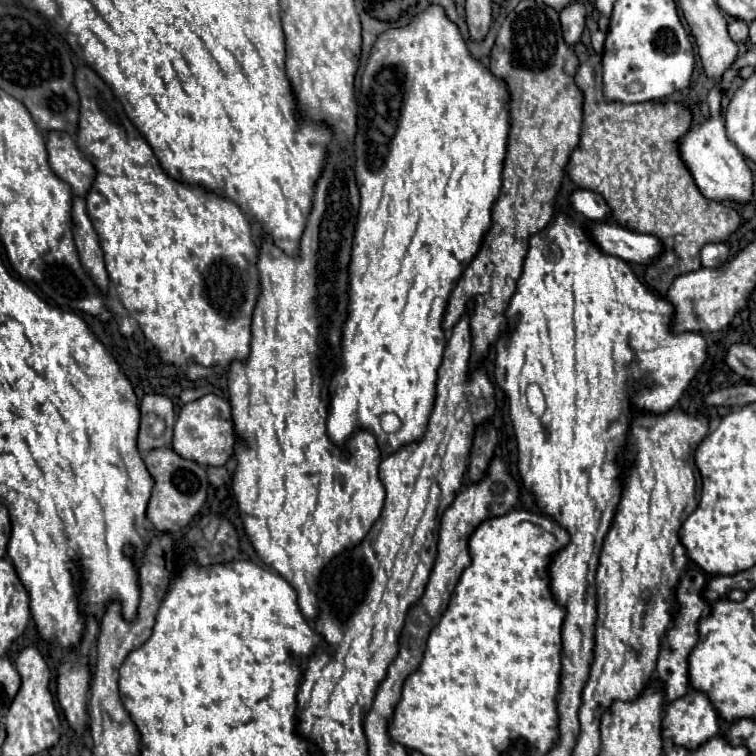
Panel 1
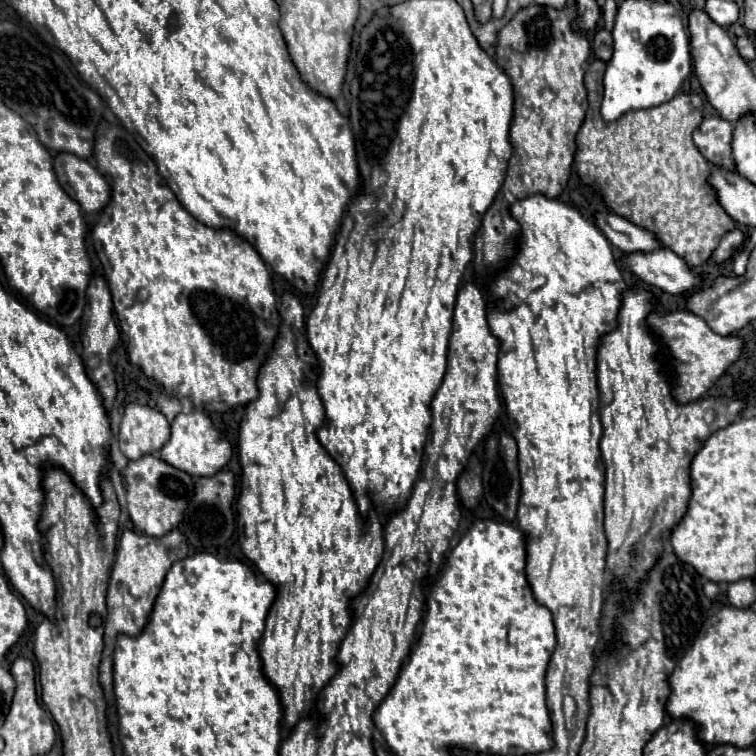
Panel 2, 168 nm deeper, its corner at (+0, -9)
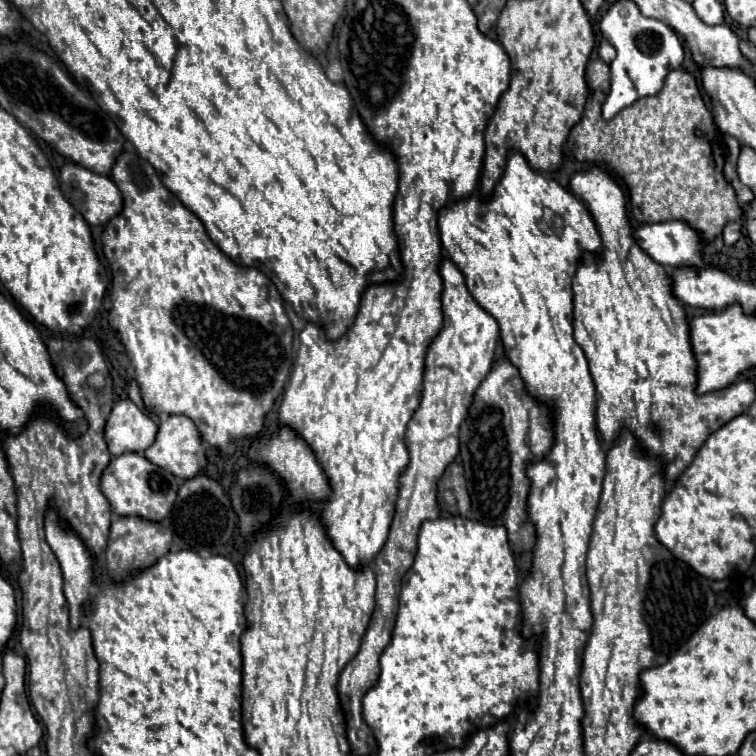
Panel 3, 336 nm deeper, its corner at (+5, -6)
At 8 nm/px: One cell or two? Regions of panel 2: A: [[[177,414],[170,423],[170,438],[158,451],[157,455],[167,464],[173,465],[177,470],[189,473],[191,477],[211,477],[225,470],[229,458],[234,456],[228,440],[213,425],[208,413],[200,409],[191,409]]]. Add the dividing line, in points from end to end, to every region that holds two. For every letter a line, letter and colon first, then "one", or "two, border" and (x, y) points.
A: one

